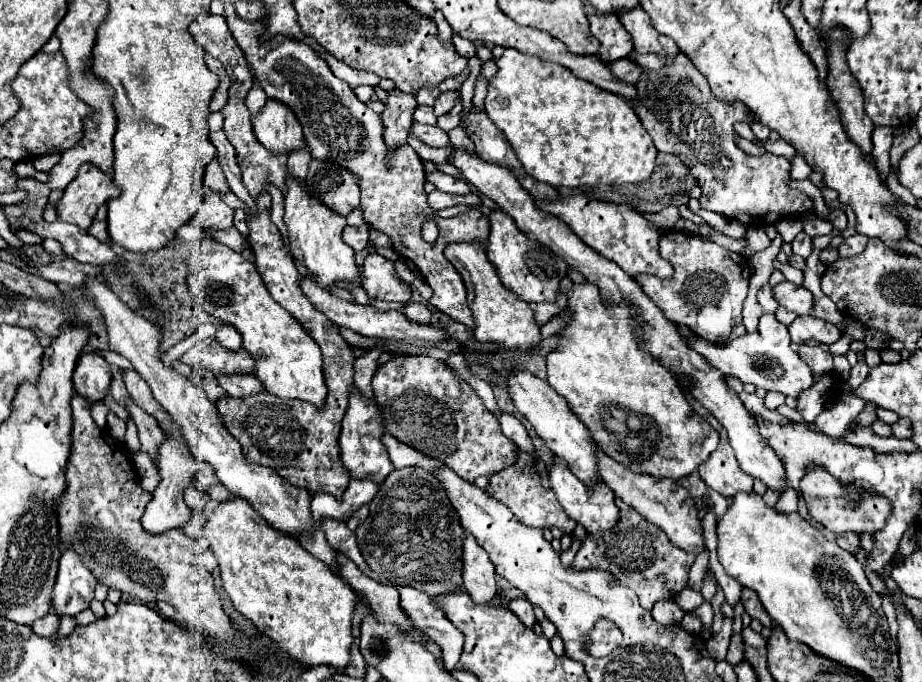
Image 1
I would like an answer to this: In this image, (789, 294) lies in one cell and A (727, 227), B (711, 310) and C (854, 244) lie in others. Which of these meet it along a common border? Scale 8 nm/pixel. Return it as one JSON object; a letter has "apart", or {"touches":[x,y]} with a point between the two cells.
{"A":"apart","B":"apart","C":"apart"}

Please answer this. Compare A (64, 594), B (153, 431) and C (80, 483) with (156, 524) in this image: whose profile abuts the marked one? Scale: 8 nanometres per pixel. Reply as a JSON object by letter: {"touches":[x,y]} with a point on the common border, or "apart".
{"A":"apart","B":{"touches":[157,446]},"C":{"touches":[147,530]}}

